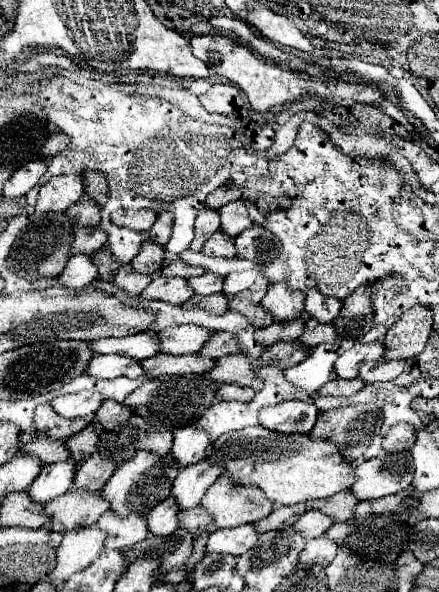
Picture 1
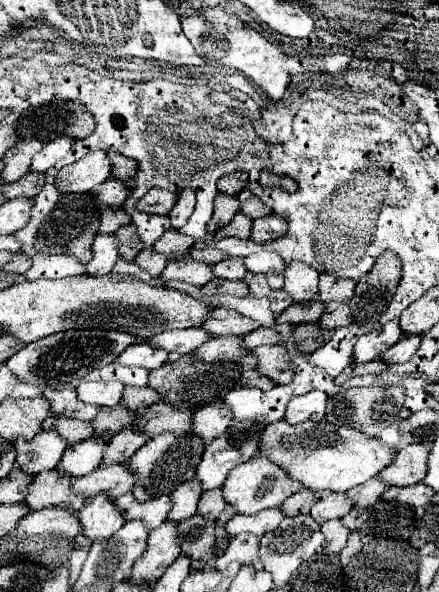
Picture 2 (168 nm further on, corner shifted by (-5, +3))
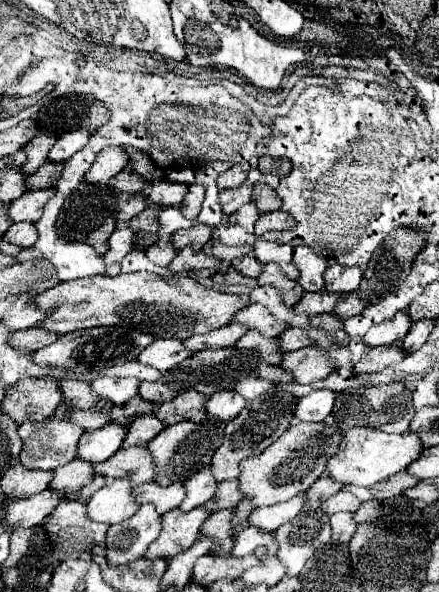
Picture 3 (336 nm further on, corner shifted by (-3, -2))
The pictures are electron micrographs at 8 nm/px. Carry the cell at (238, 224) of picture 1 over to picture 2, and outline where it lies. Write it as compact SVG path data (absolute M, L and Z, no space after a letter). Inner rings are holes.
M242 190L238 194L238 200L240 200L240 212L246 214L248 218L256 220L256 218L262 218L262 216L268 216L272 210L268 206L264 206L250 190Z

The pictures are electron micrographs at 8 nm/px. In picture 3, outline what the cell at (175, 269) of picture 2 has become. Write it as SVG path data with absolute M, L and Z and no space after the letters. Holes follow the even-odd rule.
M184 247L180 249L180 253L172 259L170 263L170 271L176 275L176 273L194 273L194 271L202 271L206 273L206 277L212 277L218 269L220 269L222 261L212 257L212 255L206 255L202 251L194 251L192 247Z

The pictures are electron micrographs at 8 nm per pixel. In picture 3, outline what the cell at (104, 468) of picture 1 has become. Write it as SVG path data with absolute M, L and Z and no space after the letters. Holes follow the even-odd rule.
M140 415L130 423L130 431L124 439L124 447L148 445L150 439L154 439L164 429L166 425L156 415Z

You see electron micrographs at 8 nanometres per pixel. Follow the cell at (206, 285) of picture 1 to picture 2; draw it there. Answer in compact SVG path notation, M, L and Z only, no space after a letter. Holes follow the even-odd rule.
M226 258L222 262L218 262L214 268L214 278L220 280L242 280L246 276L246 266L240 258Z

